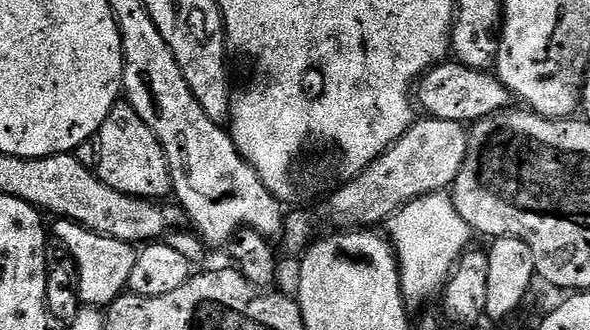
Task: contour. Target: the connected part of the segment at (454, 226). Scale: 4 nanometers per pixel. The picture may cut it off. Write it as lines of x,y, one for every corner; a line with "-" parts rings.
435,194
433,196
421,196
411,204
406,204
388,221
388,239
394,246
394,255
398,258
398,267
402,274
402,294
411,305
422,304
439,295
446,286
451,272
454,271
459,260
471,247
470,239
472,233
470,227
456,214
453,199
446,194

